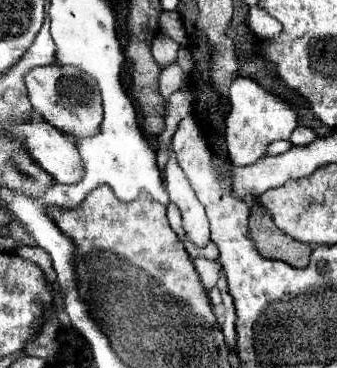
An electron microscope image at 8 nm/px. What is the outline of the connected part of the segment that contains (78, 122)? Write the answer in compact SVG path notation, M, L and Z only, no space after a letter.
M36 66L26 72L24 76L28 100L36 112L44 116L52 126L62 130L70 136L92 136L102 120L102 100L100 90L88 76L80 74L78 68L56 68L50 66Z

